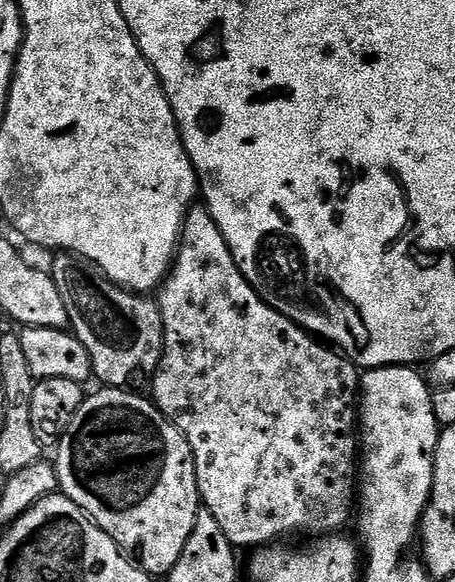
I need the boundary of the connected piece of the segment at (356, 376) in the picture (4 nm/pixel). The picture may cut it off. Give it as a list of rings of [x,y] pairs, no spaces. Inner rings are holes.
[[[195,204],[190,207],[186,214],[186,219],[182,225],[182,237],[178,240],[178,252],[174,255],[174,265],[170,267],[169,274],[166,275],[166,281],[160,287],[160,293],[157,295],[156,301],[162,310],[162,327],[164,328],[164,348],[162,349],[162,359],[158,365],[158,370],[154,373],[152,379],[152,401],[157,406],[160,413],[164,415],[171,424],[179,430],[180,433],[188,440],[188,444],[192,448],[192,456],[194,457],[194,467],[196,468],[196,480],[198,481],[198,497],[201,505],[208,512],[212,512],[212,516],[216,516],[216,524],[220,524],[220,529],[224,531],[224,536],[228,536],[228,540],[236,548],[242,546],[250,546],[249,548],[257,548],[267,544],[277,543],[285,534],[298,534],[301,530],[307,530],[313,536],[325,536],[341,531],[342,525],[351,518],[356,510],[356,483],[360,478],[360,370],[355,366],[349,358],[343,356],[337,349],[329,350],[326,346],[321,346],[316,339],[310,334],[305,334],[290,317],[281,309],[273,310],[260,295],[254,291],[254,286],[245,278],[243,267],[239,266],[238,259],[232,256],[232,252],[228,248],[228,244],[224,240],[224,236],[220,232],[220,228],[216,224],[216,220],[212,220],[210,211],[205,205]]]

